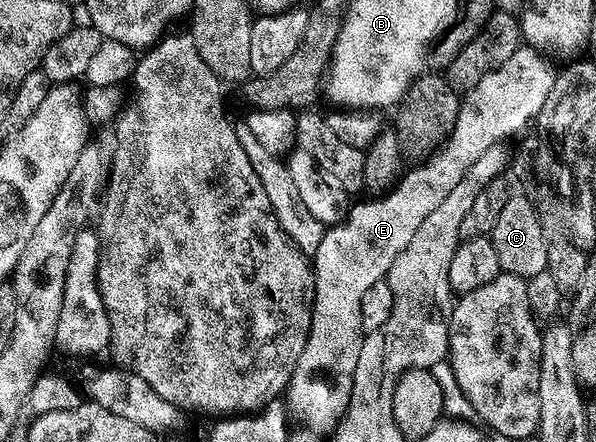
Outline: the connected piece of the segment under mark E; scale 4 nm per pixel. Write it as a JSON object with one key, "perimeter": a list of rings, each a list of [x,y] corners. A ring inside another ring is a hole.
{"perimeter":[[[521,46],[518,50],[514,50],[514,54],[510,54],[510,58],[506,58],[506,62],[502,62],[502,66],[498,66],[493,72],[486,74],[482,78],[482,82],[478,82],[478,86],[474,86],[469,92],[463,93],[460,101],[460,109],[458,110],[458,118],[454,122],[454,130],[449,134],[447,140],[441,144],[440,150],[435,156],[428,157],[428,159],[423,161],[419,166],[409,167],[404,175],[400,177],[400,181],[398,181],[395,188],[393,188],[391,192],[388,192],[387,195],[368,198],[368,201],[366,201],[365,204],[356,205],[355,203],[349,209],[348,217],[344,220],[343,224],[333,224],[327,231],[325,231],[322,242],[318,242],[318,250],[314,253],[314,267],[316,269],[316,300],[312,304],[312,329],[308,335],[306,350],[302,350],[302,358],[298,358],[298,366],[292,375],[296,380],[296,388],[308,388],[308,392],[296,392],[296,396],[304,396],[304,400],[308,400],[308,404],[316,404],[316,416],[323,416],[324,421],[333,420],[332,416],[340,418],[345,410],[345,404],[349,397],[349,385],[352,382],[352,371],[355,368],[355,363],[358,362],[362,337],[365,335],[365,330],[362,326],[360,303],[366,294],[366,290],[370,290],[370,286],[374,286],[374,282],[378,282],[387,277],[388,271],[391,268],[391,263],[394,262],[396,256],[402,252],[407,243],[410,242],[410,238],[414,237],[414,232],[418,230],[420,223],[425,220],[426,216],[429,215],[452,190],[454,190],[458,185],[458,182],[462,180],[464,172],[470,170],[470,161],[478,159],[483,152],[497,142],[511,137],[512,135],[509,131],[509,125],[520,125],[520,120],[524,120],[524,116],[530,117],[531,121],[537,119],[539,112],[548,100],[548,95],[551,94],[552,88],[556,87],[558,83],[557,73],[552,73],[550,67],[552,66],[545,60],[545,57],[534,51],[533,48]],[[332,382],[337,382],[337,389],[333,388]]]}

